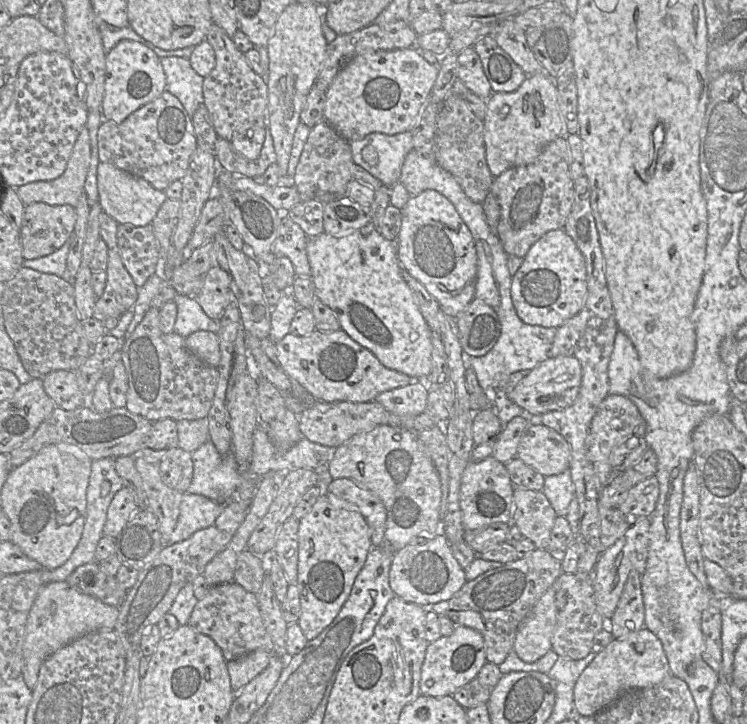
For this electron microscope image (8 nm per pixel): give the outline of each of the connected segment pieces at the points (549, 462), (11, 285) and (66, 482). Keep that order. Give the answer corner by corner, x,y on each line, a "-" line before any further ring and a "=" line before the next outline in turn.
541,423
527,427
518,445
517,457
546,477
568,470
571,448
562,435
=
21,267
5,283
4,323
27,372
42,379
56,370
78,371
92,353
75,305
73,285
55,274
=
50,444
24,464
12,468
3,485
1,509
12,525
11,542
45,569
64,564
81,539
91,465
91,459
79,459

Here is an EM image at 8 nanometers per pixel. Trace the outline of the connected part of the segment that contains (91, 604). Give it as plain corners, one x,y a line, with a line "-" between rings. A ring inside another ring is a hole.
66,581
44,584
33,602
26,624
21,676
27,687
34,689
40,667
51,654
84,634
114,630
118,615
118,607
105,604

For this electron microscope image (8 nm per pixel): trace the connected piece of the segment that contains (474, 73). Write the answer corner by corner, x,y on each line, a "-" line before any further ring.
473,46
465,48
457,56
458,78
476,95
488,99
493,91
485,75
479,55

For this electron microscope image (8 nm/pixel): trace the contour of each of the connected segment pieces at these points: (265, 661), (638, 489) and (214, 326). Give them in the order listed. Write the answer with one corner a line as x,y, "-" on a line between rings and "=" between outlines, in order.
257,650
243,657
227,662
231,688
238,693
250,681
260,675
270,663
273,653
266,650
=
652,476
633,486
618,509
627,520
649,517
655,509
658,496
658,481
=
177,293
174,302
177,305
177,317
173,332
183,337
200,330
218,332
219,319
209,318
195,297

